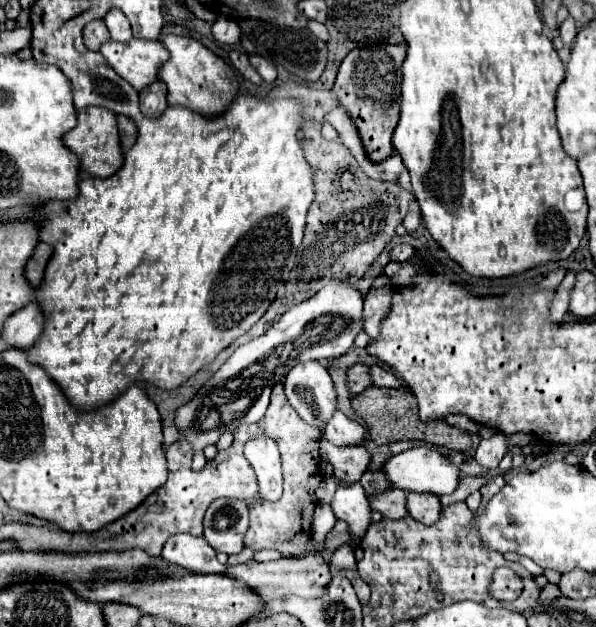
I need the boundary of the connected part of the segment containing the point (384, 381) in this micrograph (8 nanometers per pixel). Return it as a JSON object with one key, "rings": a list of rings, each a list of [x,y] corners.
{"rings":[[[372,365],[370,375],[372,375],[372,381],[376,387],[404,387],[402,381],[392,371],[388,371],[380,365]]]}

